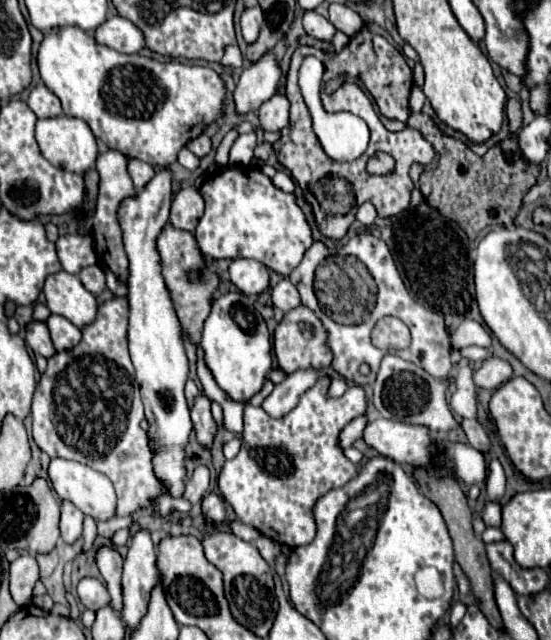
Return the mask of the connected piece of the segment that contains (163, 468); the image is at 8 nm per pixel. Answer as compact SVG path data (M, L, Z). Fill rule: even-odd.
M163 168L153 176L153 180L145 188L137 190L135 196L121 200L117 218L123 232L125 254L129 260L129 354L137 372L137 382L141 386L145 418L149 420L149 434L155 446L153 464L157 476L169 486L169 494L181 496L185 478L183 446L187 444L193 424L183 396L183 386L189 374L183 346L183 328L177 320L165 278L161 276L161 258L157 252L157 236L161 234L161 228L165 228L165 224L169 222L169 206L171 172ZM165 396L171 396L173 400L165 402Z

